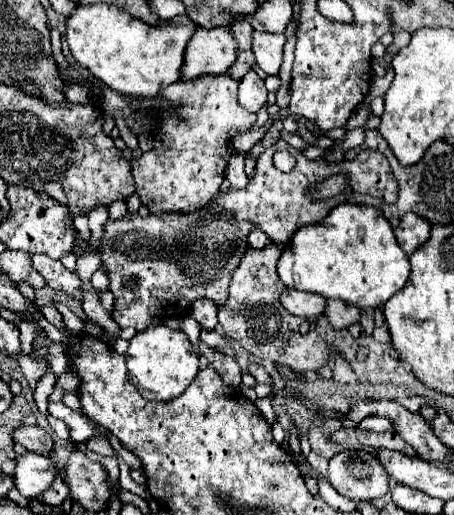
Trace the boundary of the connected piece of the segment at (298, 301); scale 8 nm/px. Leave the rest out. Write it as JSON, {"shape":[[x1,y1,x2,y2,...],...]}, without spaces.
{"shape":[[284,290,280,294,282,306,300,318,316,318,324,312,326,308,326,298,318,296,318,294,310,294,310,292,300,292,300,290]]}

